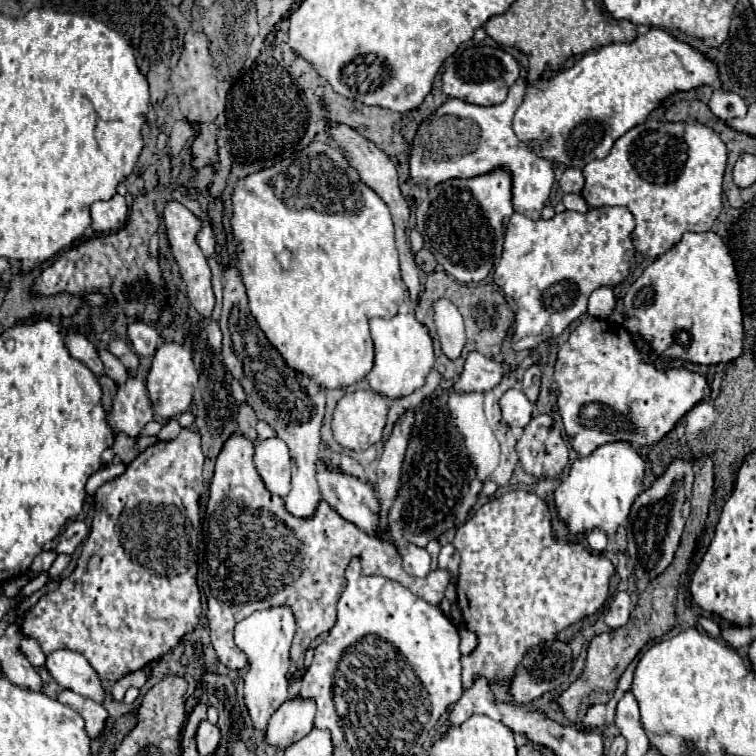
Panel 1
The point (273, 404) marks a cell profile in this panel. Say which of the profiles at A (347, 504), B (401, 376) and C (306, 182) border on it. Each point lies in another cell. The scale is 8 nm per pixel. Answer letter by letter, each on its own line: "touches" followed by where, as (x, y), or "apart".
A: touches (316, 480)
B: apart
C: touches (267, 337)

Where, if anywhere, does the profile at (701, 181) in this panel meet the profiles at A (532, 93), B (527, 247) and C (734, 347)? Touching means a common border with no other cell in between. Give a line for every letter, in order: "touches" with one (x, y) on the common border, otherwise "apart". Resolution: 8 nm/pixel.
A: touches (613, 143)
B: touches (631, 215)
C: touches (680, 239)

